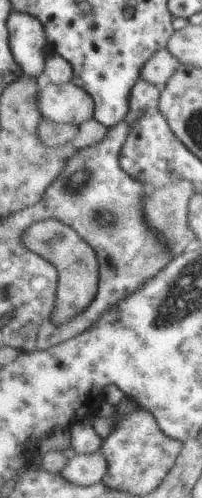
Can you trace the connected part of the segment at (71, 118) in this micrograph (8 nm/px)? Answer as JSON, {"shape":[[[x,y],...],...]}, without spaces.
{"shape":[[[44,73],[37,78],[37,83],[37,103],[44,118],[77,128],[95,118],[95,100],[73,81],[58,86]]]}

